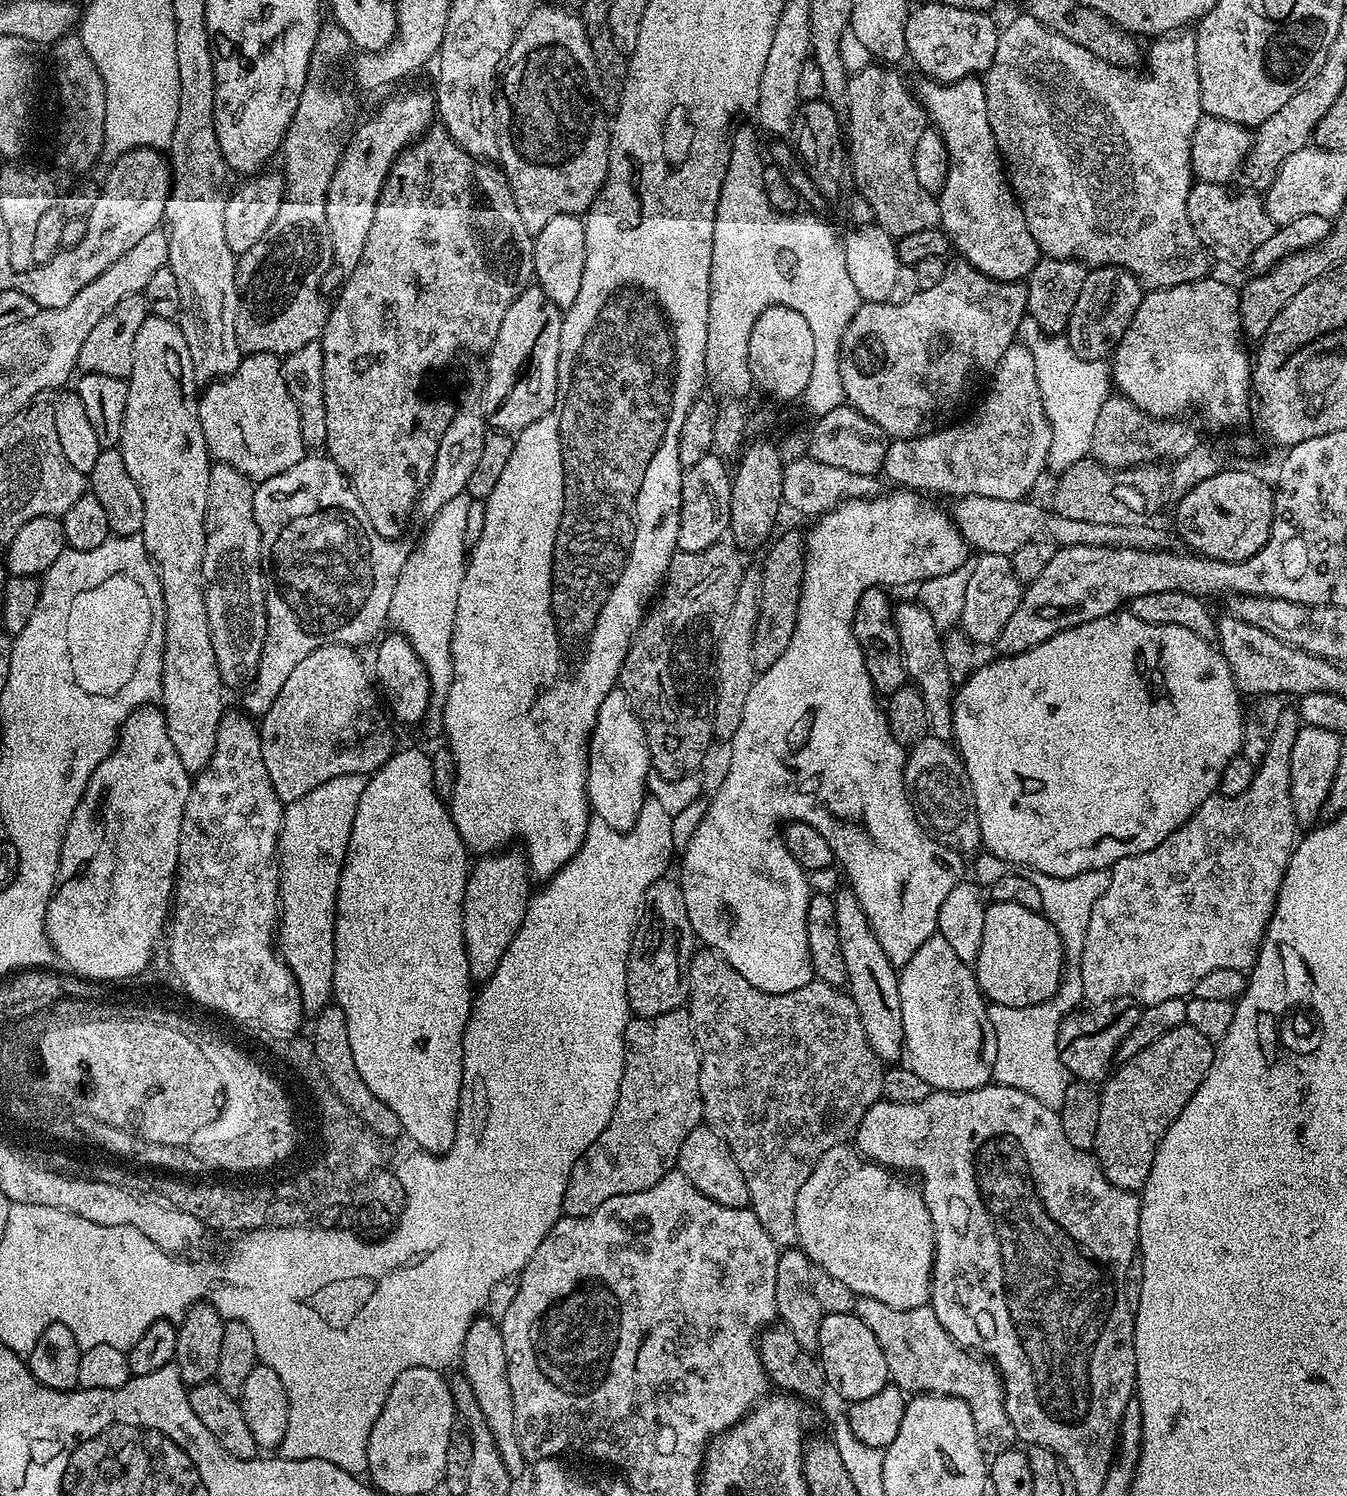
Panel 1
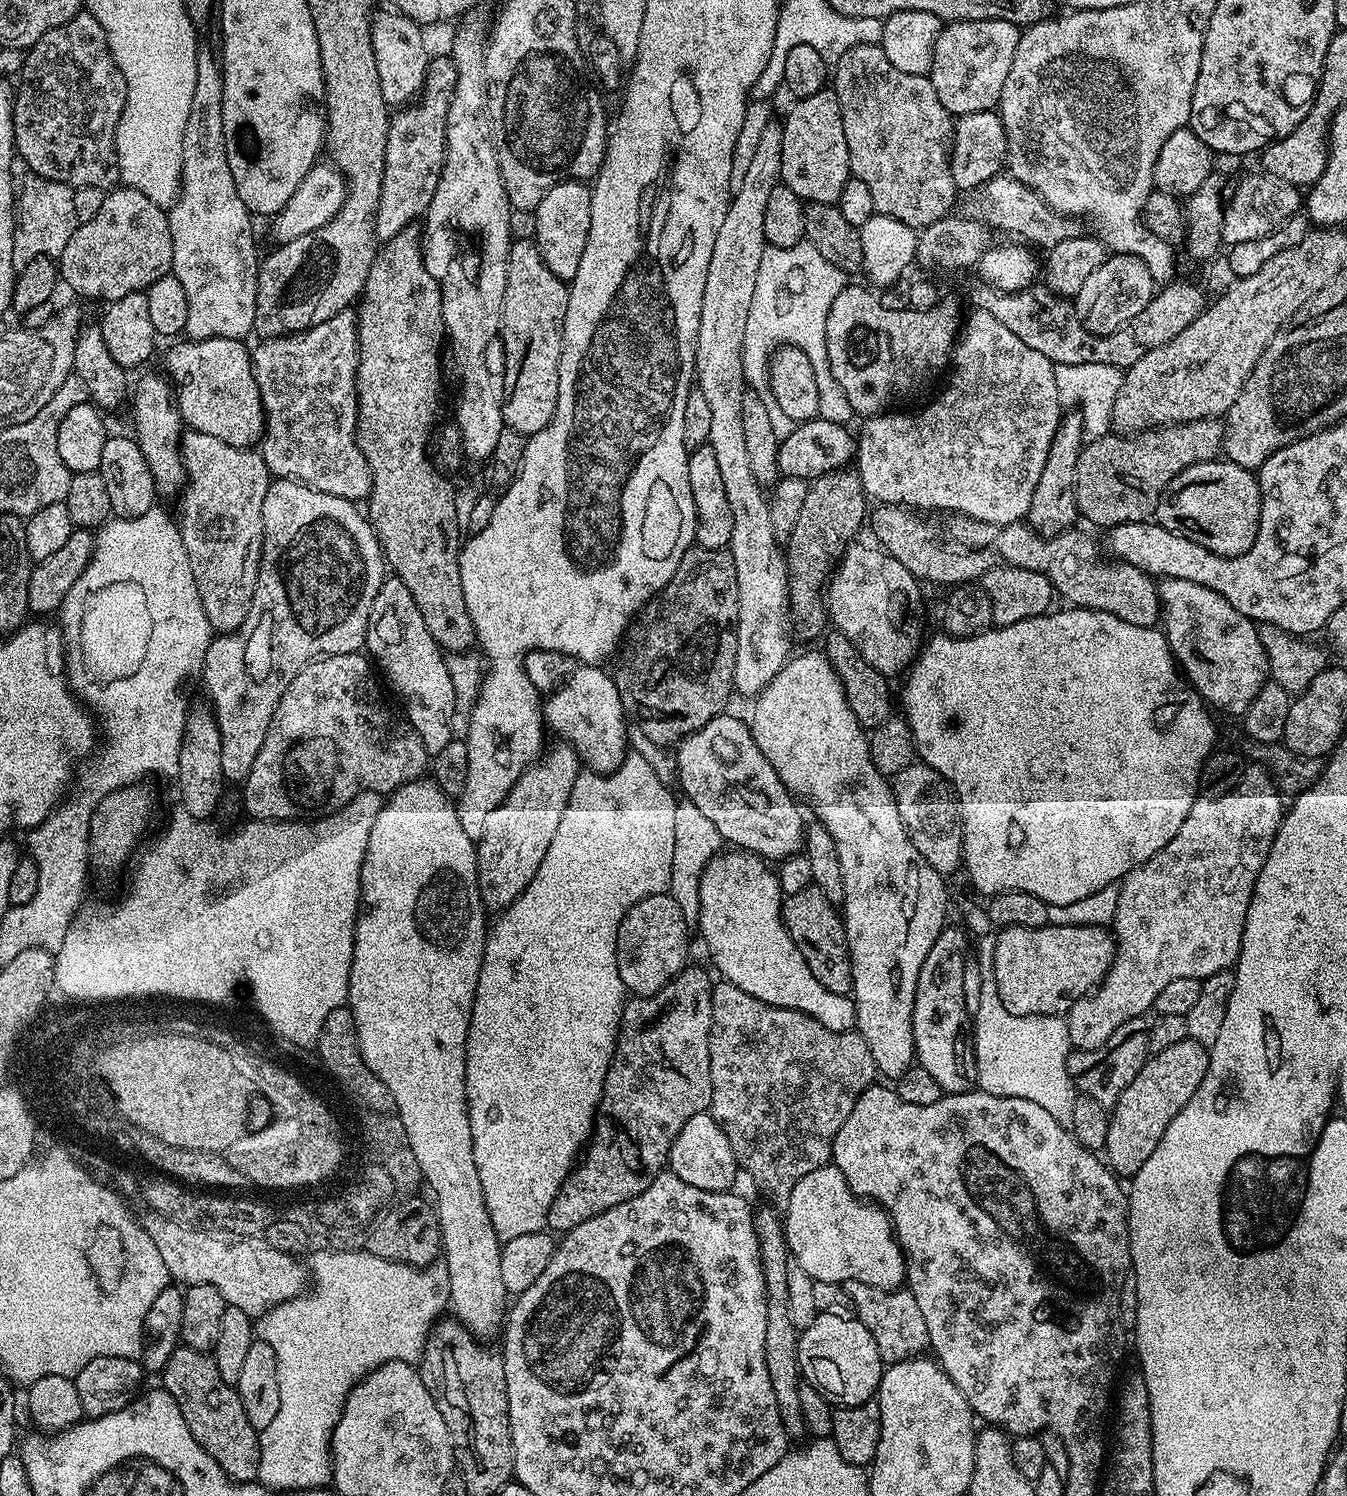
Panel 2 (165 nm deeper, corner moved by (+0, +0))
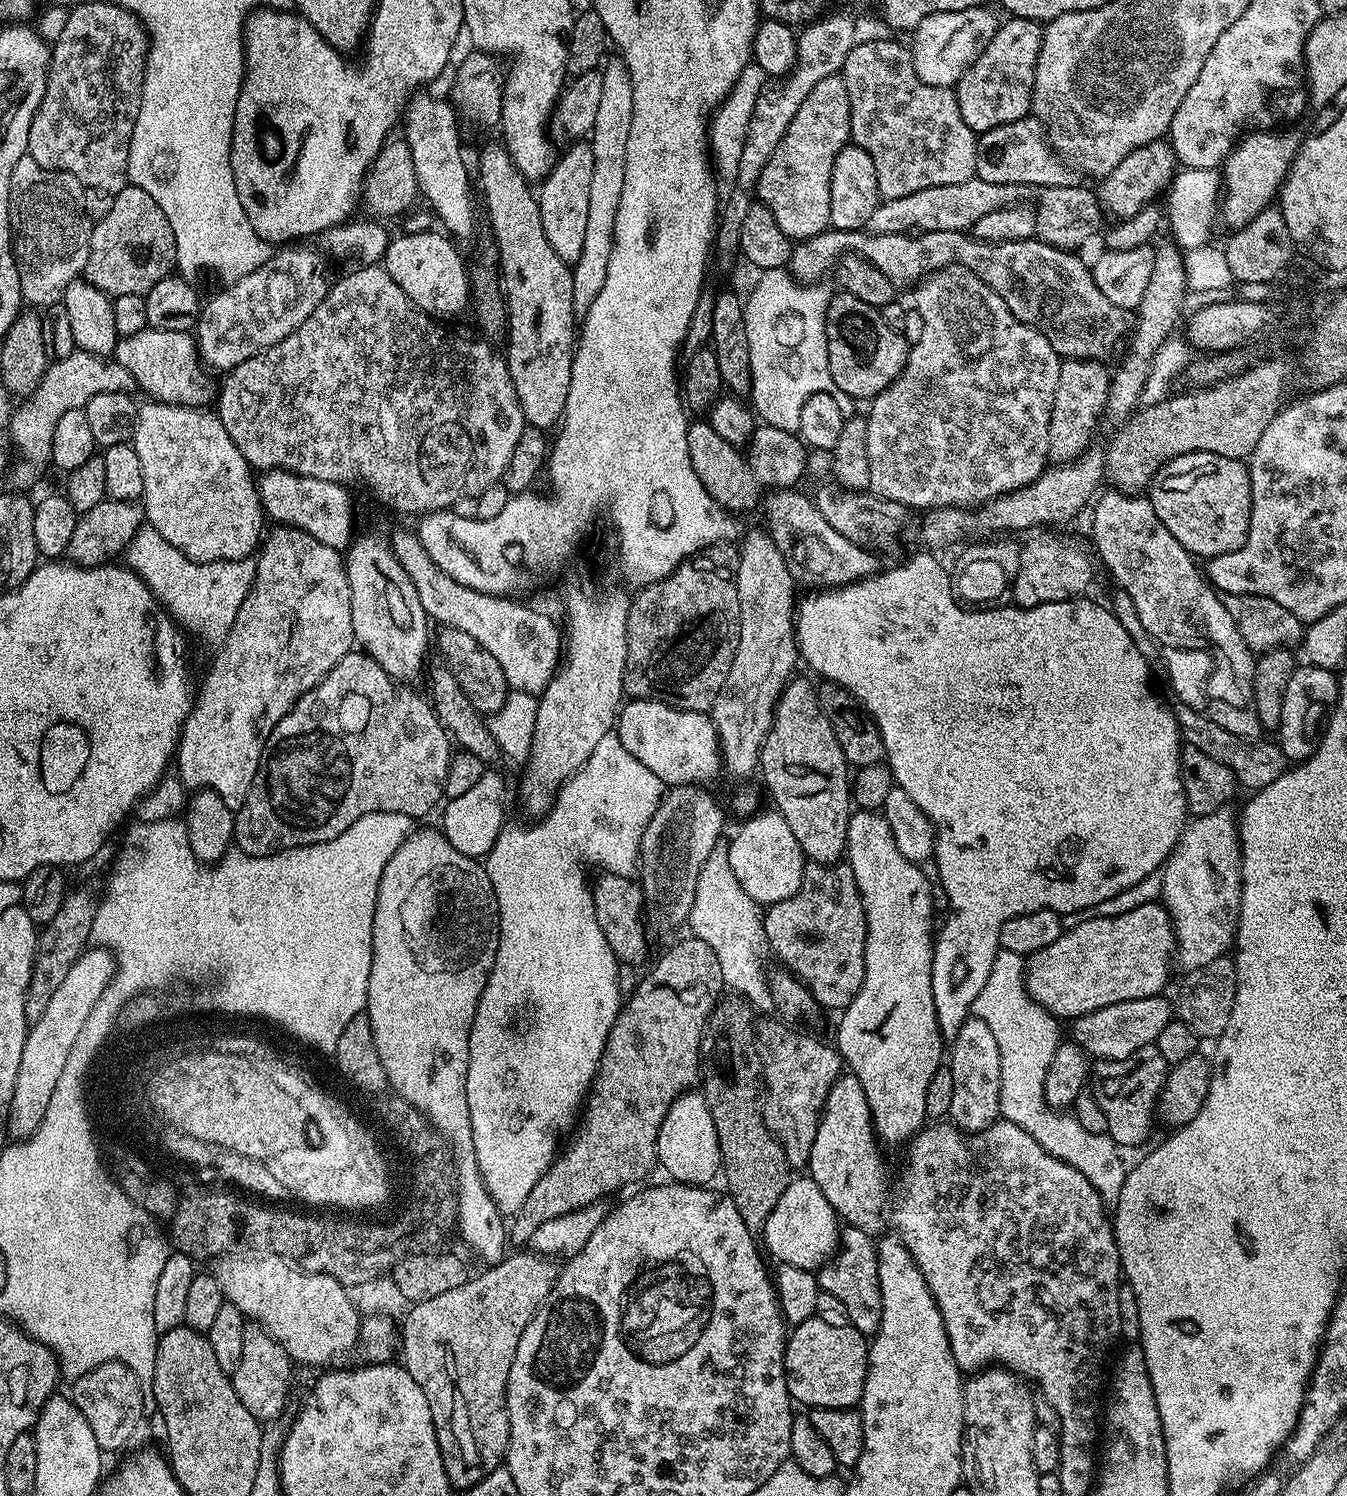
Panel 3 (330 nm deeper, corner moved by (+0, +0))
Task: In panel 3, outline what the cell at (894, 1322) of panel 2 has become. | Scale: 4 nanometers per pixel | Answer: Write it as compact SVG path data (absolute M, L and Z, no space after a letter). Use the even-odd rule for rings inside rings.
M845 1227L840 1233L838 1251L819 1269L821 1292L834 1294L846 1306L848 1322L863 1336L875 1337L880 1325L882 1290L878 1286L878 1258L873 1237L857 1228Z

